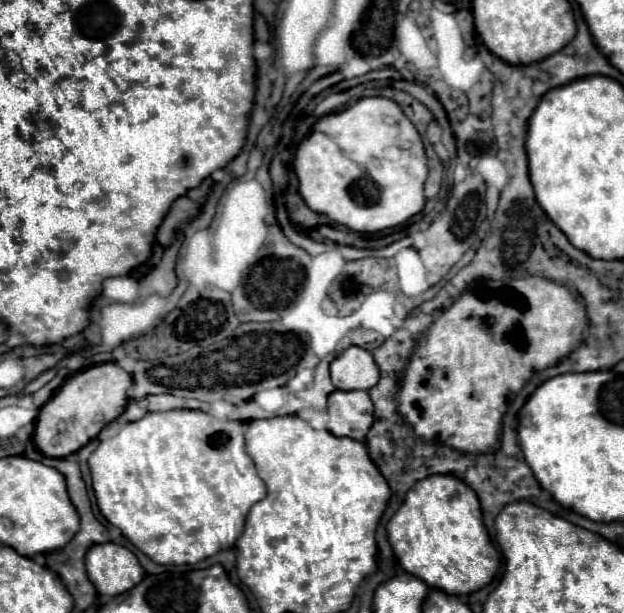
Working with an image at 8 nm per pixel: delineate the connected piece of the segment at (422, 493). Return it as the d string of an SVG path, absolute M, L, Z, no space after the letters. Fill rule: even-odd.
M436 474L416 482L386 530L394 556L408 574L454 596L484 588L500 566L500 553L482 524L478 496L456 476Z

